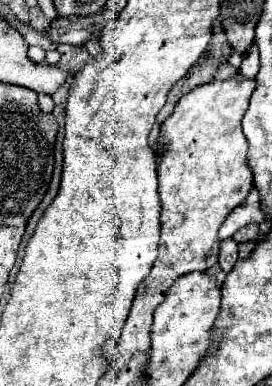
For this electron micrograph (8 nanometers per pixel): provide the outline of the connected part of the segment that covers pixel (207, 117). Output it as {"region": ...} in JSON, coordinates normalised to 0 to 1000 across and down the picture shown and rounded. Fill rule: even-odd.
{"region":[[[893,192],[724,223],[651,264],[636,295],[592,321],[607,399],[585,404],[585,663],[496,762],[445,886],[430,896],[386,896],[386,917],[423,953],[452,953],[504,912],[555,902],[563,803],[599,782],[621,741],[658,715],[702,699],[754,705],[798,679],[813,632],[805,585],[930,487],[886,306],[908,290],[938,223],[938,202],[893,202]]]}

